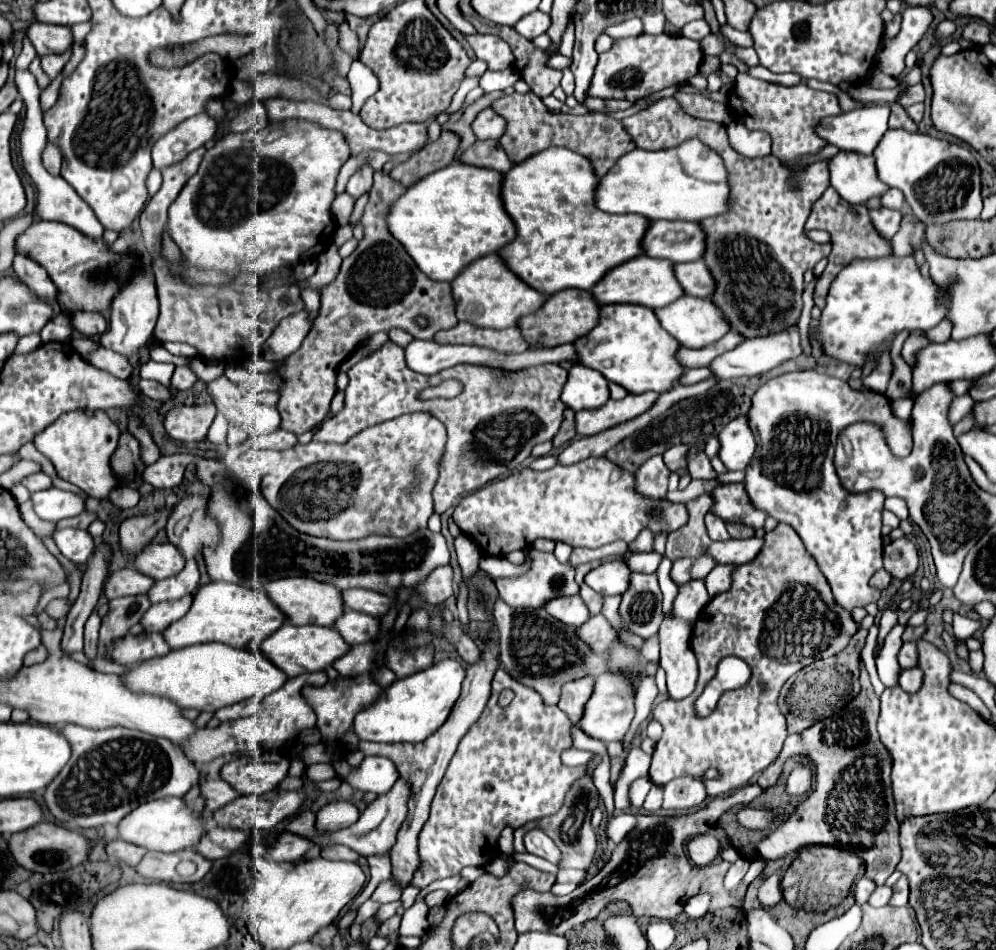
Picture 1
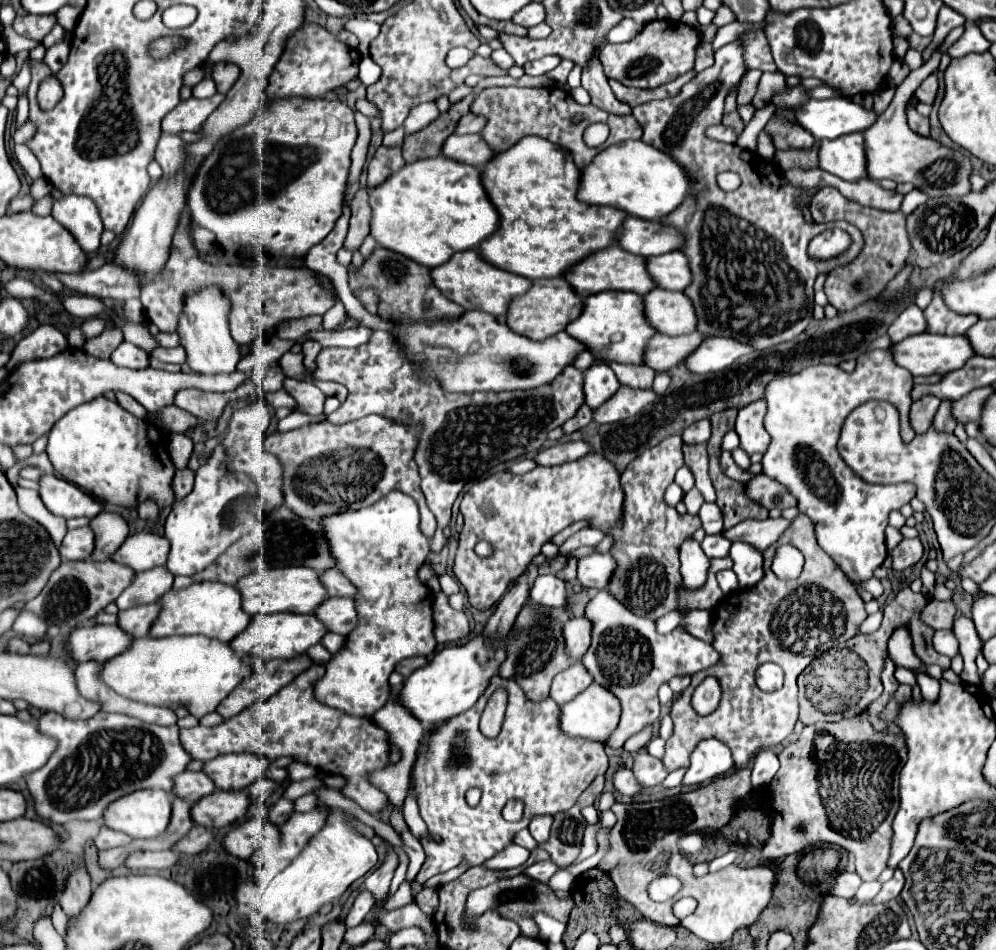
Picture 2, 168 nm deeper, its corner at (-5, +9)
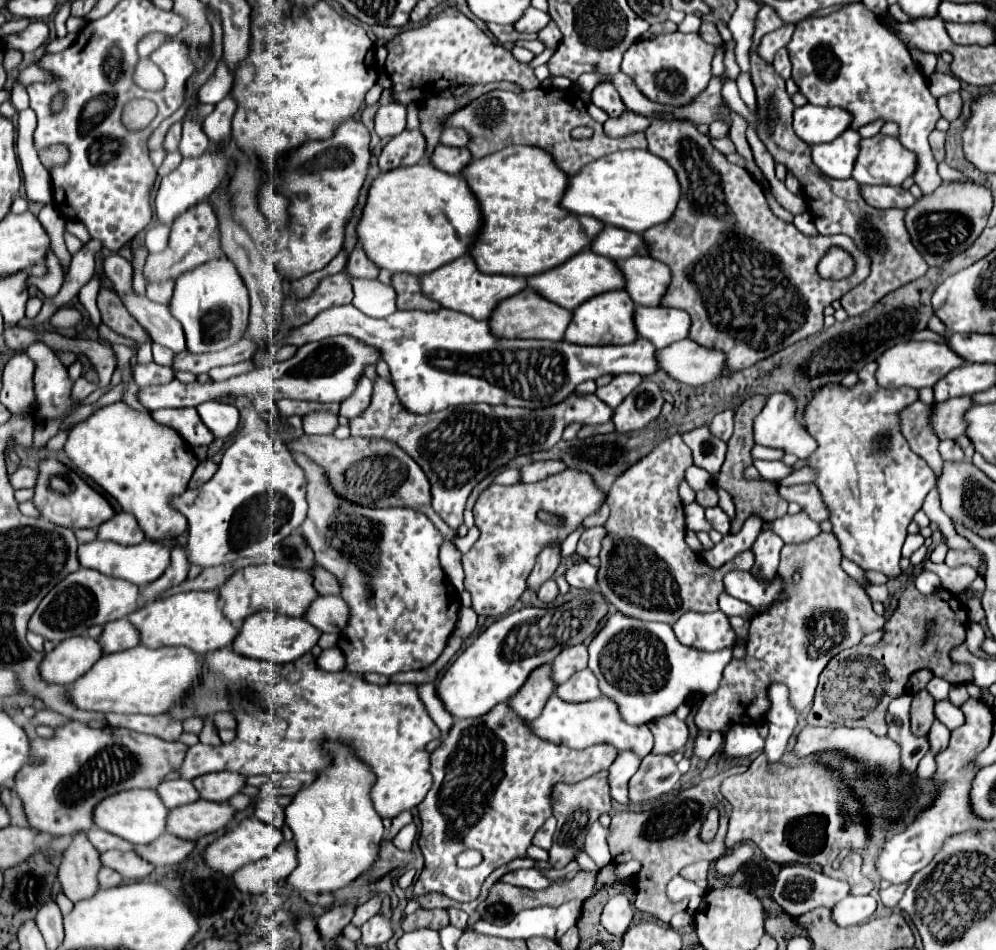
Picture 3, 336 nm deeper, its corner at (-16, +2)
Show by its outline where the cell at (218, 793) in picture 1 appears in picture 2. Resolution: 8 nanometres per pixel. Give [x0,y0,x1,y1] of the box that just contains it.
[175,772,215,802]

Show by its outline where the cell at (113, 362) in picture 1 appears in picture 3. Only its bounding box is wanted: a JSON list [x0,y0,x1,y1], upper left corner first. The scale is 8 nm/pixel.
[134,363,174,387]

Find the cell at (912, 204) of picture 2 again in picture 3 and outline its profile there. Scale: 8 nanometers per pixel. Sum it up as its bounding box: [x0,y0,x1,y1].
[788,3,942,195]

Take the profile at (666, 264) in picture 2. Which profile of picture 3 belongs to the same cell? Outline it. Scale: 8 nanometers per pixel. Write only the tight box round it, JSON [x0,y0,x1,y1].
[616,257,670,307]

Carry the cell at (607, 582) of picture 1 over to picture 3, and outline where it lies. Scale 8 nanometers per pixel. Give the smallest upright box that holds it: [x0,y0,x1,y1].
[564,561,598,589]

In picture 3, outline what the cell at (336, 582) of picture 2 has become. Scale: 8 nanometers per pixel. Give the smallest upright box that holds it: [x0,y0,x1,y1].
[312,567,340,595]

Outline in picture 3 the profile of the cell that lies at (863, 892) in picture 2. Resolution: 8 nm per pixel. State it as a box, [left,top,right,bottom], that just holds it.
[832,895,878,927]

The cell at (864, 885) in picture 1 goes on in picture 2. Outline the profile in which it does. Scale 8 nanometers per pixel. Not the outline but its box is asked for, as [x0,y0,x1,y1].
[831,872,861,900]

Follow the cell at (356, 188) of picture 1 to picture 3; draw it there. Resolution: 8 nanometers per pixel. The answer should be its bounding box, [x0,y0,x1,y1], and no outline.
[348,245,378,279]

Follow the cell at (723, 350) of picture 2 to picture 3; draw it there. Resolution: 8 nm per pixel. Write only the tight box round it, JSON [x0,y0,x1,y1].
[656,339,724,385]

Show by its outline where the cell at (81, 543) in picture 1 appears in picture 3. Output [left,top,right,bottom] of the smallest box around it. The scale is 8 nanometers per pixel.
[78,539,170,587]

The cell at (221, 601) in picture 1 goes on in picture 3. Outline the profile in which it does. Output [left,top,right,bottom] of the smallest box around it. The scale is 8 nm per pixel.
[128,591,238,655]

